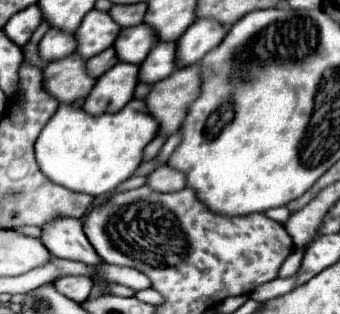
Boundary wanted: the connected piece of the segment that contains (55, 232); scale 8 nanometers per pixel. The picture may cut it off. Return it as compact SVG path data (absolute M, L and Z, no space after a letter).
M54 218L46 222L42 228L42 244L48 248L52 256L80 260L90 266L98 266L102 260L90 246L88 238L82 232L82 222L78 218Z

